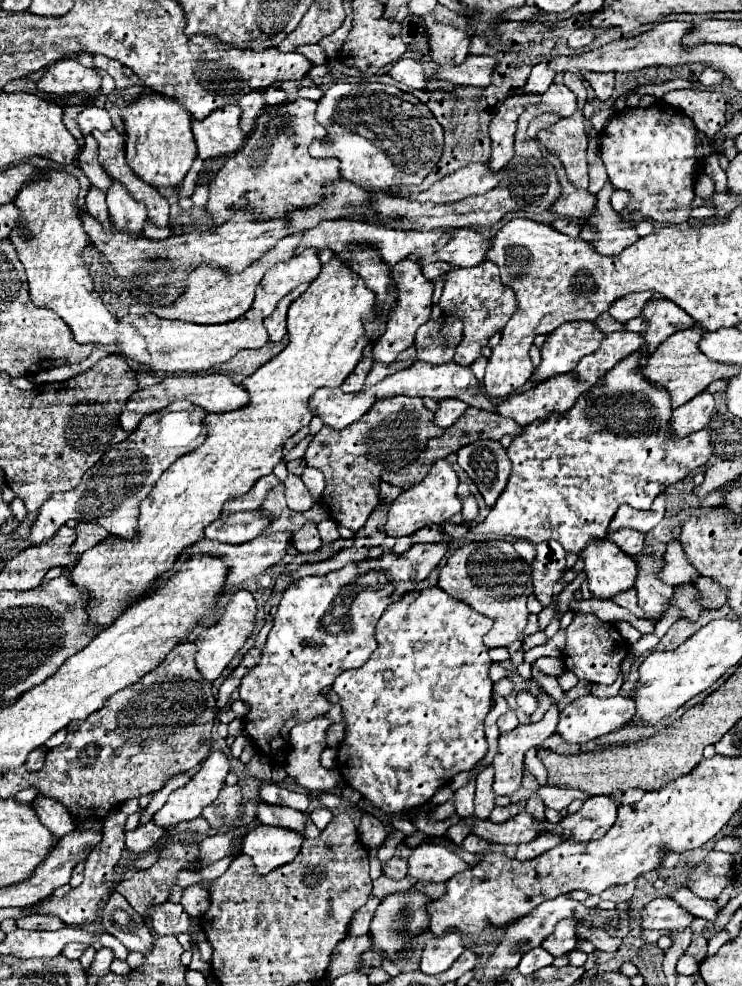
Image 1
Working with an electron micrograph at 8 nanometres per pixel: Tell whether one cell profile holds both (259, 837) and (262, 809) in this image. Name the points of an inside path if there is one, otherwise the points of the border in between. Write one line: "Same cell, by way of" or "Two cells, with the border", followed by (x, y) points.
Two cells, with the border (258, 824), (271, 827), (287, 828), (290, 830), (295, 830), (303, 833)

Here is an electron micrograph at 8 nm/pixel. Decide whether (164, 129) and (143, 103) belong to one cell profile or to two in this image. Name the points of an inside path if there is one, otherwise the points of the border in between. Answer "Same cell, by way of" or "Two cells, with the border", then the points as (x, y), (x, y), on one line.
Same cell, by way of (154, 110)

